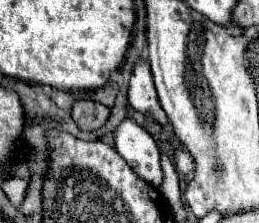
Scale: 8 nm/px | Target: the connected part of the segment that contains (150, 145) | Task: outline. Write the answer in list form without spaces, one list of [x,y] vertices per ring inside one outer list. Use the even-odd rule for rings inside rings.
[[[123,119],[115,129],[115,149],[117,153],[153,187],[159,187],[163,181],[163,171],[159,165],[159,147],[155,139],[141,129],[135,121]]]

